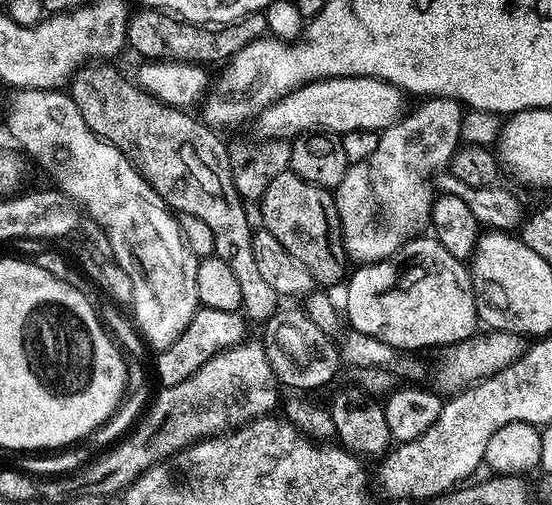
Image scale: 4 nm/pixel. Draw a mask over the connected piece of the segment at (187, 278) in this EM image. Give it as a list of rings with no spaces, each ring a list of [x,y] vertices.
[[[198,263],[193,268],[178,268],[176,280],[146,280],[146,270],[134,268],[130,273],[134,282],[134,300],[130,310],[136,318],[136,324],[152,350],[171,346],[178,334],[190,326],[190,318],[202,307],[198,298]]]

